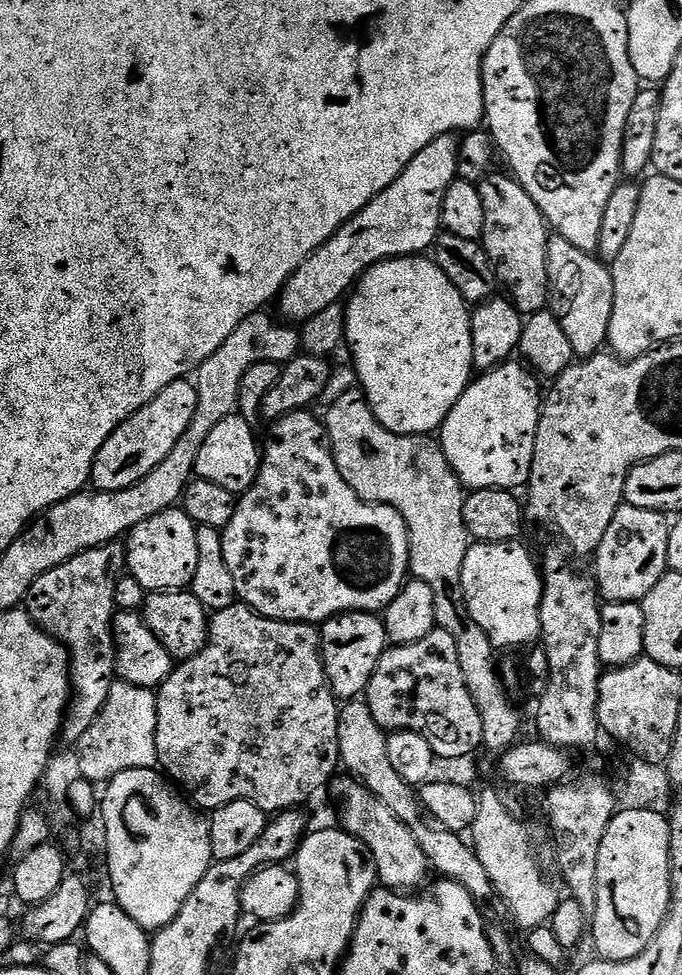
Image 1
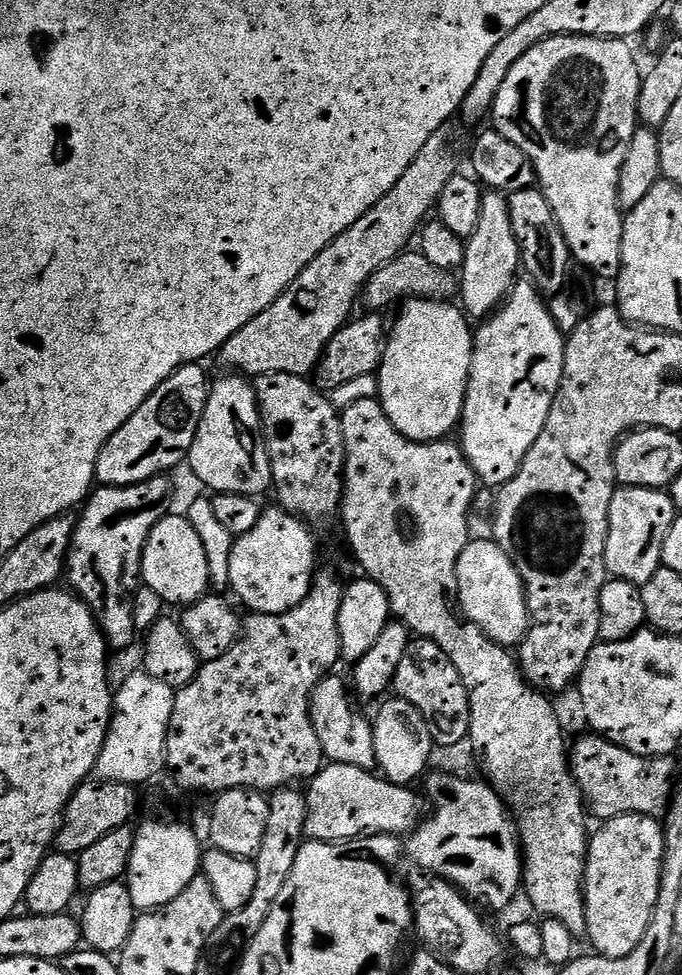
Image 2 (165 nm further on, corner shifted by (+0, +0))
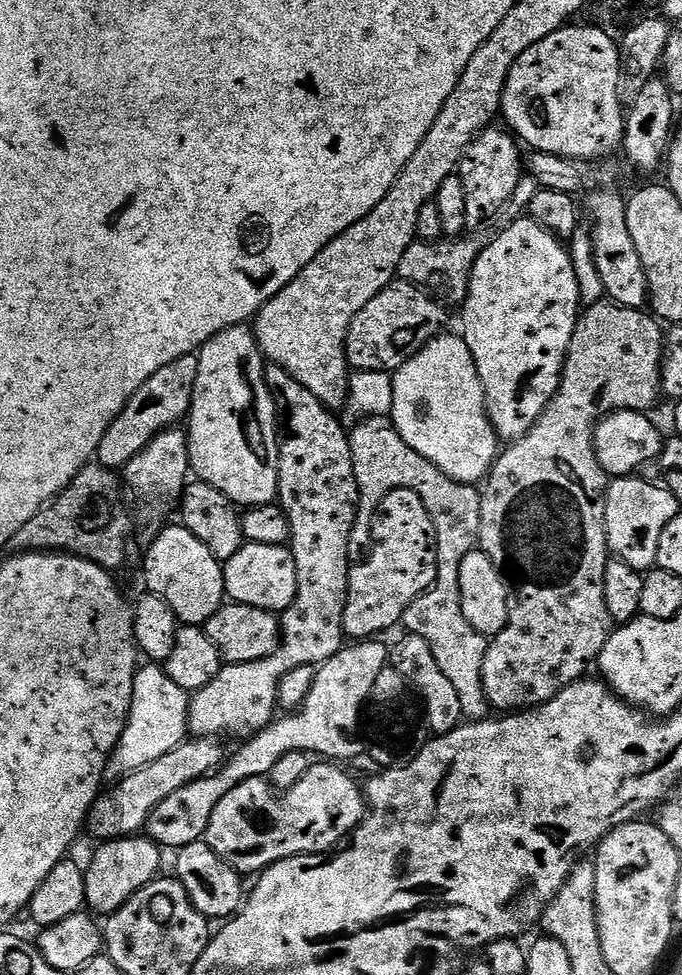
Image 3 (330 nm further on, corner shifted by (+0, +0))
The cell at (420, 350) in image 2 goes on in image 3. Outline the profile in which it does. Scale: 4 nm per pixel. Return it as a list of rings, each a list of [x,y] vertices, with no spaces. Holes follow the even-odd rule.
[[[448,335],[435,336],[422,351],[414,354],[414,358],[410,358],[398,371],[391,373],[394,398],[390,419],[406,446],[418,450],[422,458],[434,462],[434,466],[438,466],[438,470],[442,470],[452,480],[476,486],[488,479],[498,455],[498,437],[488,417],[482,378],[478,378],[470,346],[466,346],[463,335]]]

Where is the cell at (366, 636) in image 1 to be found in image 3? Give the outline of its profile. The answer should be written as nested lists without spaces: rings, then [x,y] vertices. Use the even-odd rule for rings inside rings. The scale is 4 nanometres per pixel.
[[[409,488],[390,490],[382,502],[378,502],[376,517],[372,523],[372,552],[367,560],[352,564],[348,570],[348,597],[344,611],[344,635],[352,642],[367,642],[388,632],[404,619],[406,610],[423,592],[436,583],[438,570],[438,538],[434,522],[426,510],[426,502]]]

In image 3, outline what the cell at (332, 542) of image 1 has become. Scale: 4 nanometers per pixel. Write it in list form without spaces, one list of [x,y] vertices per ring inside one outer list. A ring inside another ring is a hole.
[[[244,543],[234,558],[223,561],[224,594],[231,603],[254,606],[282,614],[294,602],[298,590],[297,553],[288,546],[262,546]]]

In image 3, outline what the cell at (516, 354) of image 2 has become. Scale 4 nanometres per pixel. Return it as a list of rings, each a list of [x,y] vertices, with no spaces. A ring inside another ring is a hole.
[[[531,218],[523,219],[514,221],[505,232],[498,233],[481,252],[479,249],[478,255],[472,261],[470,290],[462,303],[462,310],[464,310],[464,329],[462,329],[462,335],[466,346],[470,346],[470,354],[474,358],[474,366],[478,370],[478,378],[482,378],[482,386],[486,394],[488,417],[494,426],[497,437],[504,442],[520,440],[524,437],[536,425],[538,418],[554,398],[554,394],[560,385],[560,375],[564,372],[564,360],[568,356],[570,338],[576,329],[576,321],[582,315],[579,282],[578,278],[575,277],[574,262],[571,261],[571,254],[566,247],[565,241],[561,237],[555,236],[550,230],[546,230],[537,220]]]

